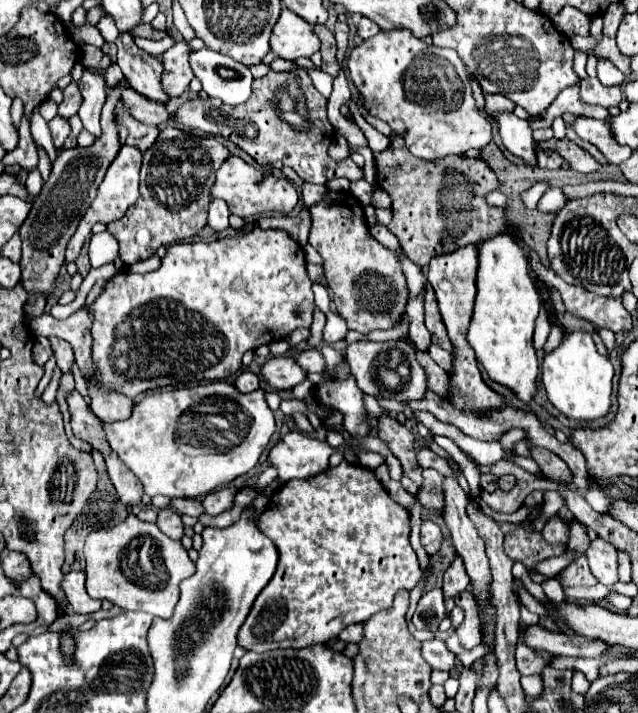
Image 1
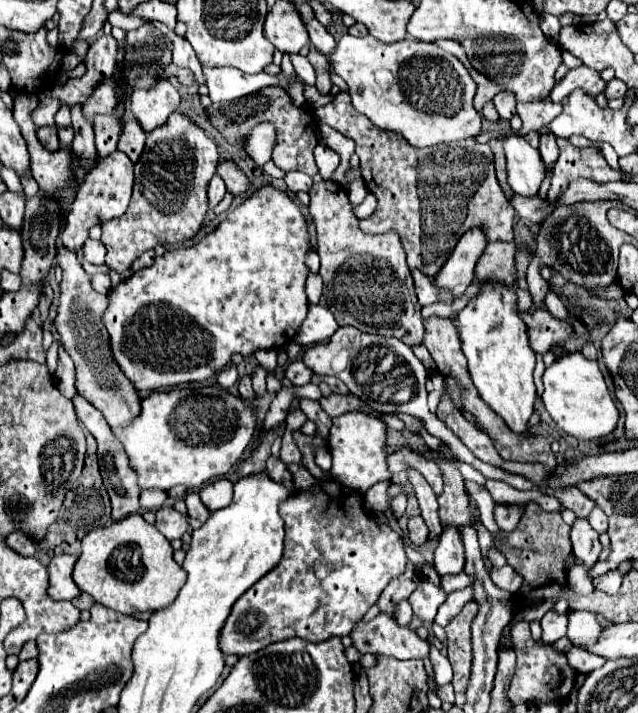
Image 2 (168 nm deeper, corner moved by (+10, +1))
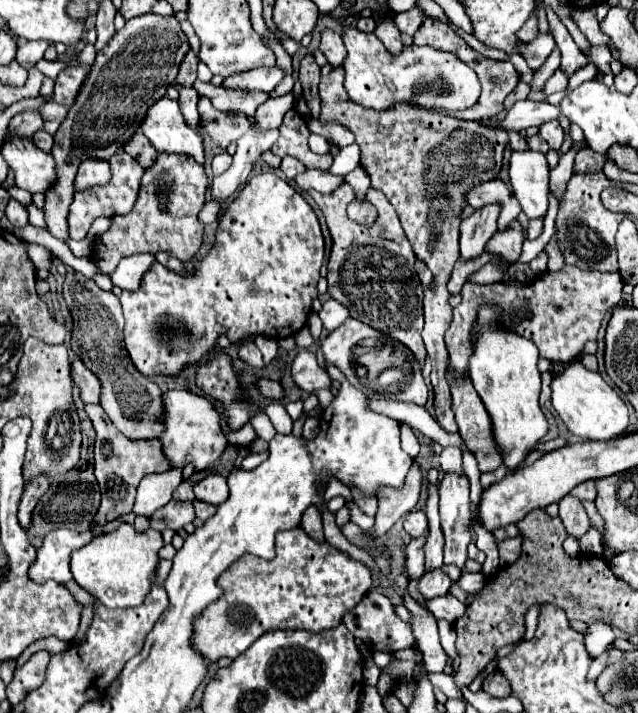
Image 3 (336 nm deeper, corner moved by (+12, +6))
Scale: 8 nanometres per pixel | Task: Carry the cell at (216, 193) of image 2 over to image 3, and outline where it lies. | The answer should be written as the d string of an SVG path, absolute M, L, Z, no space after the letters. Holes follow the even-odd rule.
M222 152L222 154L214 156L214 160L212 160L212 170L214 170L214 176L222 174L222 172L224 172L230 164L232 164L232 156L230 156L228 152Z

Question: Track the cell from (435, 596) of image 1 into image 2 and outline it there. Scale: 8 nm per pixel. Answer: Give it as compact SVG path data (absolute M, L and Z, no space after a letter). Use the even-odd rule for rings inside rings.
M422 581L416 591L408 597L408 603L412 605L412 611L416 617L420 617L424 623L434 621L438 607L444 603L446 593L442 587L432 585L430 581Z

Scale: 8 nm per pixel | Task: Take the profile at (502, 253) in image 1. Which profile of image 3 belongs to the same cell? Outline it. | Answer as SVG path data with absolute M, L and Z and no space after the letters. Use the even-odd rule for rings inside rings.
M482 306L478 312L478 328L474 330L476 336L474 340L474 356L470 358L470 380L482 398L482 404L490 416L492 422L492 434L498 452L502 454L502 462L508 470L516 470L518 464L524 462L524 458L536 448L536 444L546 436L548 432L548 422L544 412L540 410L538 396L540 396L540 372L536 368L538 364L538 348L534 346L532 340L516 336L514 332L500 330L498 326L498 310L494 306Z

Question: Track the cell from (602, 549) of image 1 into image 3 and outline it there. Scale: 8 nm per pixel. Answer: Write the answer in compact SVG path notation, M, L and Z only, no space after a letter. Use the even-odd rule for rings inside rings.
M566 494L558 504L560 504L560 520L564 522L568 534L576 538L586 534L586 530L590 528L590 520L582 506L582 500L572 494Z

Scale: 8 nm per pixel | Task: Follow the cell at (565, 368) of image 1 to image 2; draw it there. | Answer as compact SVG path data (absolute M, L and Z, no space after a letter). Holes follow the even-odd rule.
M580 351L558 357L552 365L546 367L542 383L544 383L542 393L544 407L550 413L550 417L558 423L558 427L564 429L568 435L588 441L606 437L608 433L614 431L618 423L618 409L610 399L602 371L596 361L586 359Z

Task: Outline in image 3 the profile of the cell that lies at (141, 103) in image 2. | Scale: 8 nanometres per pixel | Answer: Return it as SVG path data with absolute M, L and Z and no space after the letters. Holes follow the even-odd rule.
M170 98L156 102L148 110L142 132L160 154L188 154L204 166L204 144L184 122L178 102Z

